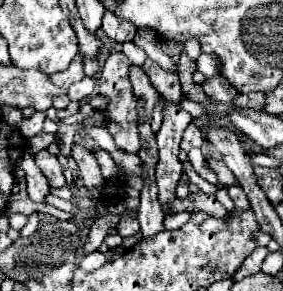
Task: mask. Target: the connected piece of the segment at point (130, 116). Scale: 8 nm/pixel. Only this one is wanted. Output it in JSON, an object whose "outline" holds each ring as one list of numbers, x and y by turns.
{"outline":[[123,52,109,54,109,58,105,60,105,66,99,74,99,94,109,100,109,106,105,110,105,128,111,132,115,144,121,150,136,154,141,147,139,112,137,112,139,98,133,94,133,84,129,80,129,70,131,70,131,62,127,60,127,56]]}

